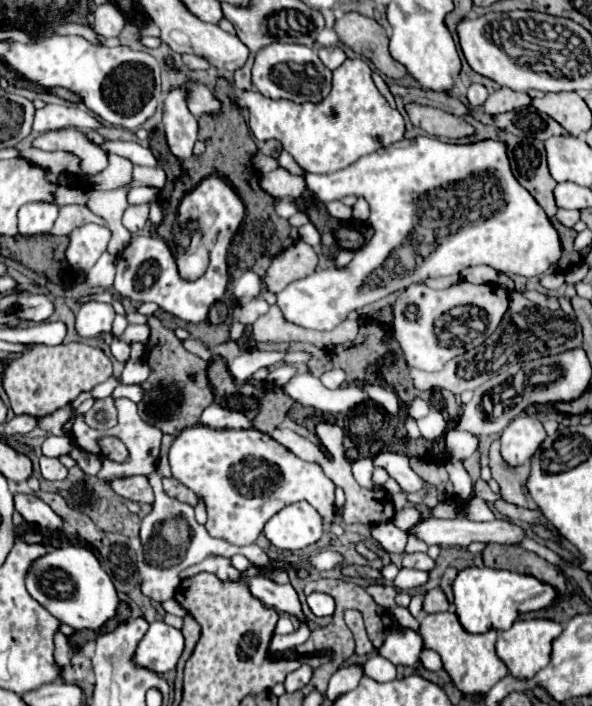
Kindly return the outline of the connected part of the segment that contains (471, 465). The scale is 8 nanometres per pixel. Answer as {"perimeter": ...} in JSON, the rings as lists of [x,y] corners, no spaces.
{"perimeter":[[[472,454],[472,458],[464,460],[464,468],[468,470],[468,474],[472,476],[472,480],[476,480],[480,476],[480,454]]]}

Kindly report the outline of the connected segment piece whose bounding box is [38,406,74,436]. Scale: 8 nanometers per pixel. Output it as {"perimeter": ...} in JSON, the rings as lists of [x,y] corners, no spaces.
{"perimeter":[[[64,406],[64,408],[48,414],[48,416],[38,418],[38,426],[42,430],[54,434],[54,436],[64,436],[64,424],[72,418],[72,414],[74,414],[74,408],[72,406]]]}

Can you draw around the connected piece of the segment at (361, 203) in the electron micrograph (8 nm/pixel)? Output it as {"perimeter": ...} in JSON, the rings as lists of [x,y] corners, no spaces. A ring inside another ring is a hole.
{"perimeter":[[[358,198],[356,204],[353,206],[353,218],[366,221],[369,217],[369,205],[364,198]]]}

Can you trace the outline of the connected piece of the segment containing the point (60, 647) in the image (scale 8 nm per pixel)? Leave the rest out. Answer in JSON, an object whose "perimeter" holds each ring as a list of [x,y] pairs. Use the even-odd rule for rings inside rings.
{"perimeter":[[[56,634],[56,662],[60,666],[68,666],[70,664],[70,644],[68,644],[68,638],[64,634]]]}

